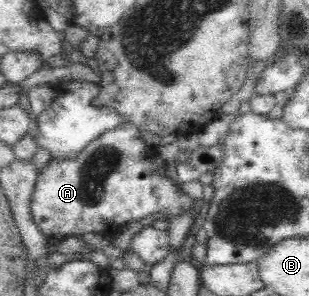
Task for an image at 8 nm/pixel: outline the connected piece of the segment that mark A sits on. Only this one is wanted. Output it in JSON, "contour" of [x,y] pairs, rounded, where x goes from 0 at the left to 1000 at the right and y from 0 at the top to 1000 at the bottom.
{"contour":[[[408,405],[294,476],[239,534],[162,541],[120,588],[100,666],[100,733],[136,794],[159,811],[317,787],[356,807],[362,780],[485,720],[518,713],[550,743],[608,716],[628,672],[544,605],[531,547],[479,541],[485,517],[492,493],[472,490],[440,422]]]}

